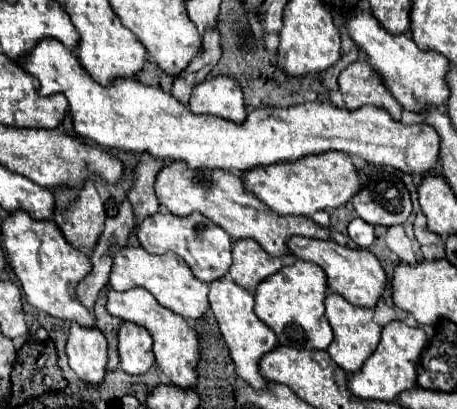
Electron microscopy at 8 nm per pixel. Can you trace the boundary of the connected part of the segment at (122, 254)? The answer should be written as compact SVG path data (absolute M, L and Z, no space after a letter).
M110 246L108 254L112 258L112 270L108 284L112 290L128 290L134 286L146 288L164 308L180 314L182 318L200 318L208 310L208 284L200 282L192 276L192 270L180 260L180 256L166 252L166 254L150 254L142 246L124 246L116 248Z

